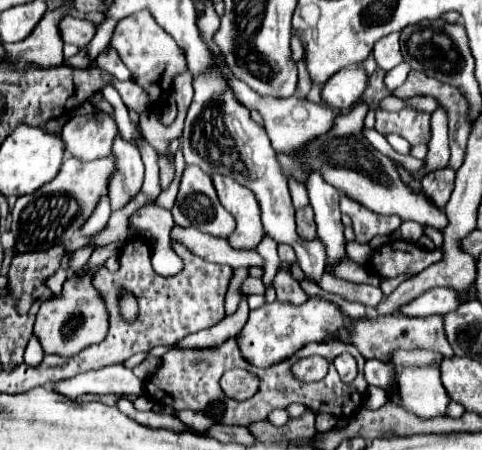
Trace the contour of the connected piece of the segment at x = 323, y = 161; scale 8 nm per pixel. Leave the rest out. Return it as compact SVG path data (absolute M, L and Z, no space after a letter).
M358 103L354 109L350 109L350 113L342 113L334 119L334 125L328 133L316 137L314 141L310 141L298 157L290 157L290 155L276 155L280 167L284 169L286 177L294 177L298 183L306 185L308 175L320 173L322 179L332 185L338 193L344 193L346 197L354 199L356 203L364 205L366 209L380 213L380 215L398 215L402 221L414 221L422 227L434 227L438 231L444 231L444 227L448 225L448 217L442 209L434 207L434 203L430 203L422 193L410 189L396 165L384 157L380 151L376 151L370 141L364 137L364 117L368 113L366 103Z

